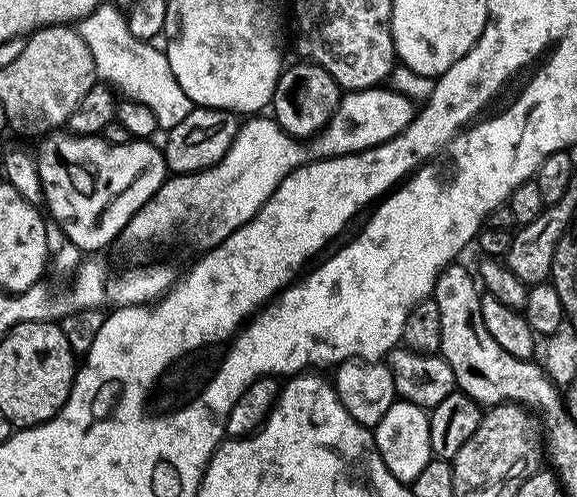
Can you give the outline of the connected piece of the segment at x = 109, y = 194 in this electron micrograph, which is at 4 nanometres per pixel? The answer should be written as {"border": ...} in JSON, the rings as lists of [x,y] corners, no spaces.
{"border":[[[51,132],[42,139],[37,149],[43,202],[50,221],[57,223],[82,252],[99,252],[102,246],[118,239],[129,220],[155,195],[157,188],[169,177],[163,151],[151,140],[132,140],[129,144],[109,145],[101,136]]]}

